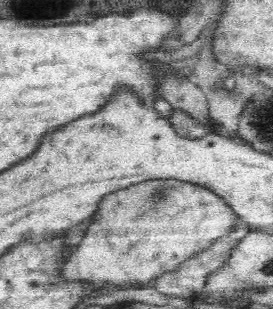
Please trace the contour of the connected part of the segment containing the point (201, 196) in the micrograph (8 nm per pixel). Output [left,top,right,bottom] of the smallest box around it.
[68,179,239,288]

